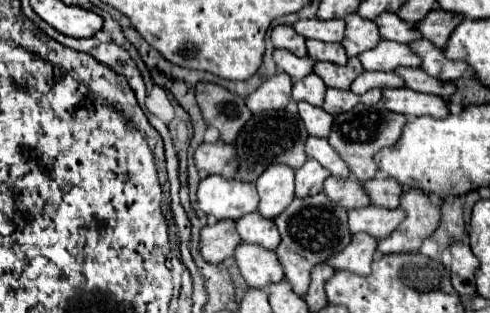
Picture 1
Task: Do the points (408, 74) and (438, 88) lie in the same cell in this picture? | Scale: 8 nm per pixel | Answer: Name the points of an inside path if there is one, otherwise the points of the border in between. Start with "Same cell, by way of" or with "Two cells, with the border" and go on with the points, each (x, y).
Same cell, by way of (425, 86)

